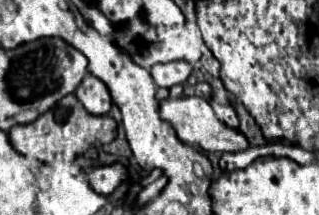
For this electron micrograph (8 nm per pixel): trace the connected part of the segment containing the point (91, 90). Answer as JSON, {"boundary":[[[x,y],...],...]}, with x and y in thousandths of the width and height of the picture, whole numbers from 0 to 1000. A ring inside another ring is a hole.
{"boundary":[[[266,349],[235,442],[254,470],[254,488],[273,507],[273,526],[285,535],[335,535],[354,488],[329,386],[317,367],[298,367],[292,349]]]}

